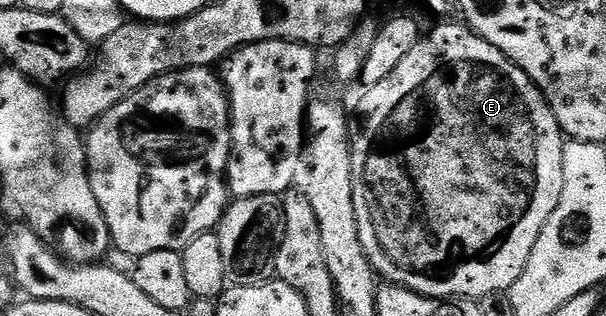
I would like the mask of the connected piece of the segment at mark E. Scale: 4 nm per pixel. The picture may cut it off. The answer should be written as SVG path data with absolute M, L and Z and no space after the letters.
M441 22L438 23L441 25L434 32L426 31L421 39L417 41L417 45L411 50L411 54L407 54L407 58L403 58L403 62L399 62L399 66L395 66L395 70L391 70L391 74L387 74L387 78L383 78L383 82L379 82L375 86L365 88L362 91L361 101L357 104L357 116L361 121L358 124L356 121L355 127L351 132L353 201L355 202L355 218L359 222L359 242L363 242L363 250L369 256L373 271L377 273L382 281L390 284L398 284L407 290L418 292L420 296L480 298L487 294L495 294L496 292L508 293L509 287L523 274L524 267L527 266L527 260L531 255L531 250L534 249L535 242L538 241L544 224L551 217L557 205L559 205L559 196L563 189L563 150L567 140L561 131L555 114L551 110L551 106L546 102L544 94L542 94L537 88L537 85L533 83L533 79L518 64L512 64L499 49L491 46L491 42L487 42L482 36L478 36L472 28L466 26L464 23L461 23L462 25L449 23L453 22Z

